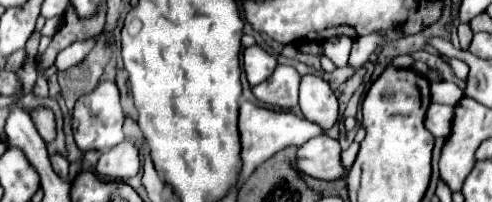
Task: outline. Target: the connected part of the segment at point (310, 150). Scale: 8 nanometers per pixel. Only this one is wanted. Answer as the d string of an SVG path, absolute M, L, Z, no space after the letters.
M319 134L297 148L297 168L319 180L337 180L345 176L341 166L341 146L327 134Z

